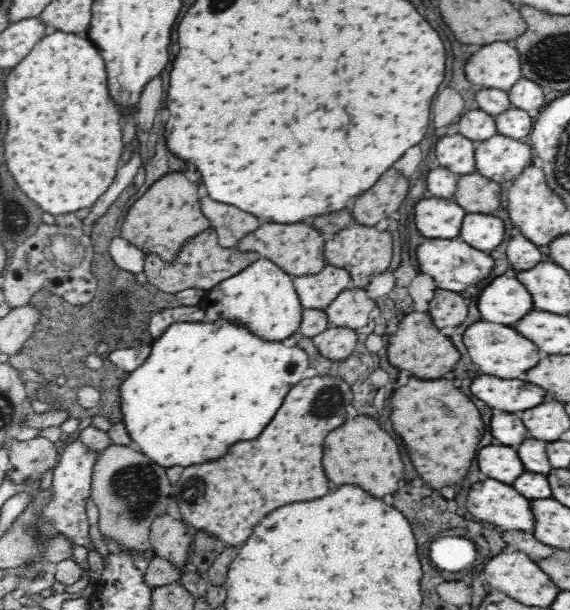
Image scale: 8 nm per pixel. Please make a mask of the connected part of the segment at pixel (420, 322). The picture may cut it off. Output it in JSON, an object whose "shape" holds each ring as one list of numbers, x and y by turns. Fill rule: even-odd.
{"shape":[[412,311,400,319,398,330,390,335,387,344,387,357,393,368,408,370,412,377,422,380,434,380,442,378,446,372,452,372,456,362,460,360,458,350,454,343,446,336,442,336,439,330,434,327,428,312,421,313]]}

